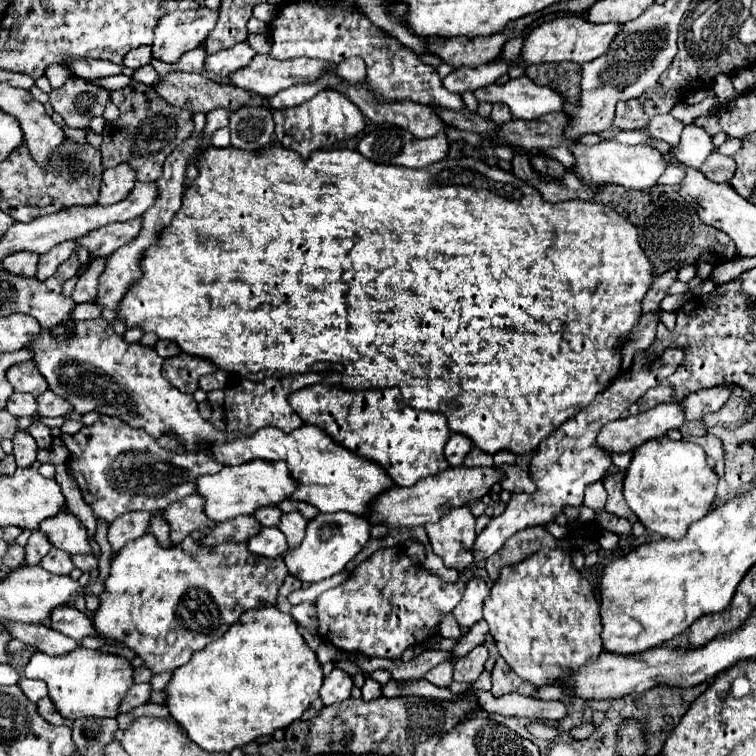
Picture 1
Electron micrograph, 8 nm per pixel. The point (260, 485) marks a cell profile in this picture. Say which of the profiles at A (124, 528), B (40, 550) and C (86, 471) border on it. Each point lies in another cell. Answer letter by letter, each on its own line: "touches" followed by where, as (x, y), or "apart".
A: apart
B: apart
C: touches (206, 474)

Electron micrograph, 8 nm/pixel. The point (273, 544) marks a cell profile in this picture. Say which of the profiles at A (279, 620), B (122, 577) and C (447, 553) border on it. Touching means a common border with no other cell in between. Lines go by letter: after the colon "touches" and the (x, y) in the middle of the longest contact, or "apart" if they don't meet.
A: apart
B: touches (260, 555)
C: apart

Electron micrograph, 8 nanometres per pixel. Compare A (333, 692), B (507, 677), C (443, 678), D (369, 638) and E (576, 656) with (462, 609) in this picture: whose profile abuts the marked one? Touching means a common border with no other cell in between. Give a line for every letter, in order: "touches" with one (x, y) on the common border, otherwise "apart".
A: apart
B: apart
C: apart
D: touches (461, 597)
E: touches (484, 602)

